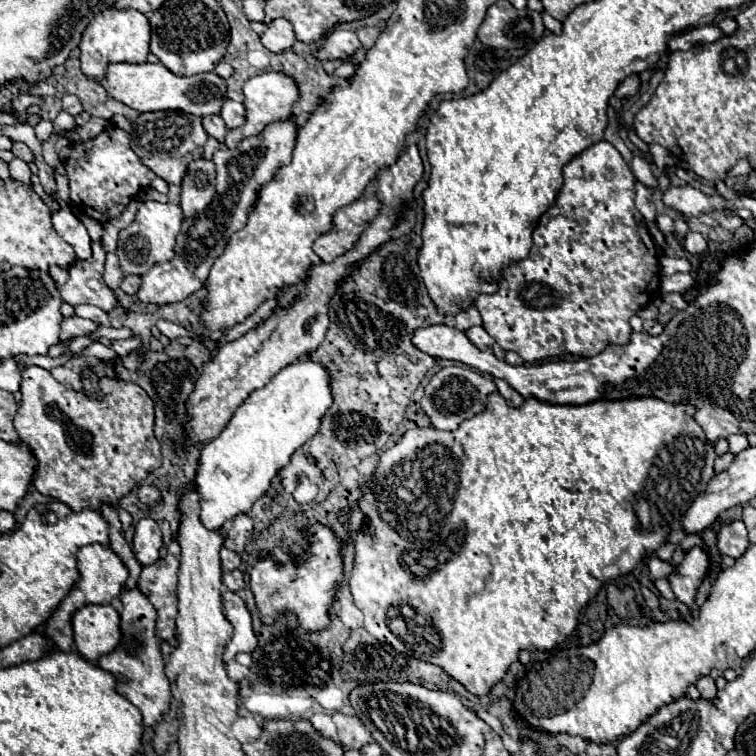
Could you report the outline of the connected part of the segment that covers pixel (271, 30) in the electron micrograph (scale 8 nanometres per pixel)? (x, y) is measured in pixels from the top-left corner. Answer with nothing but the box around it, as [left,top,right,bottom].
[261,18,295,54]

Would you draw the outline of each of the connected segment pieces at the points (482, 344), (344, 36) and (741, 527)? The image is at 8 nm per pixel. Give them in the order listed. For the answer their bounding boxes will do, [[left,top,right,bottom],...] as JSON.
[[465,326,505,360],[317,30,361,60],[717,520,749,558]]

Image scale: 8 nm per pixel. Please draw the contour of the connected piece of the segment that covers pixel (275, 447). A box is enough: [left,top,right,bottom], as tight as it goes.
[193,356,333,530]

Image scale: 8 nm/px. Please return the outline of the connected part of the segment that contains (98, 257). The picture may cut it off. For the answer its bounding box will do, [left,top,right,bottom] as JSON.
[59,244,117,312]

